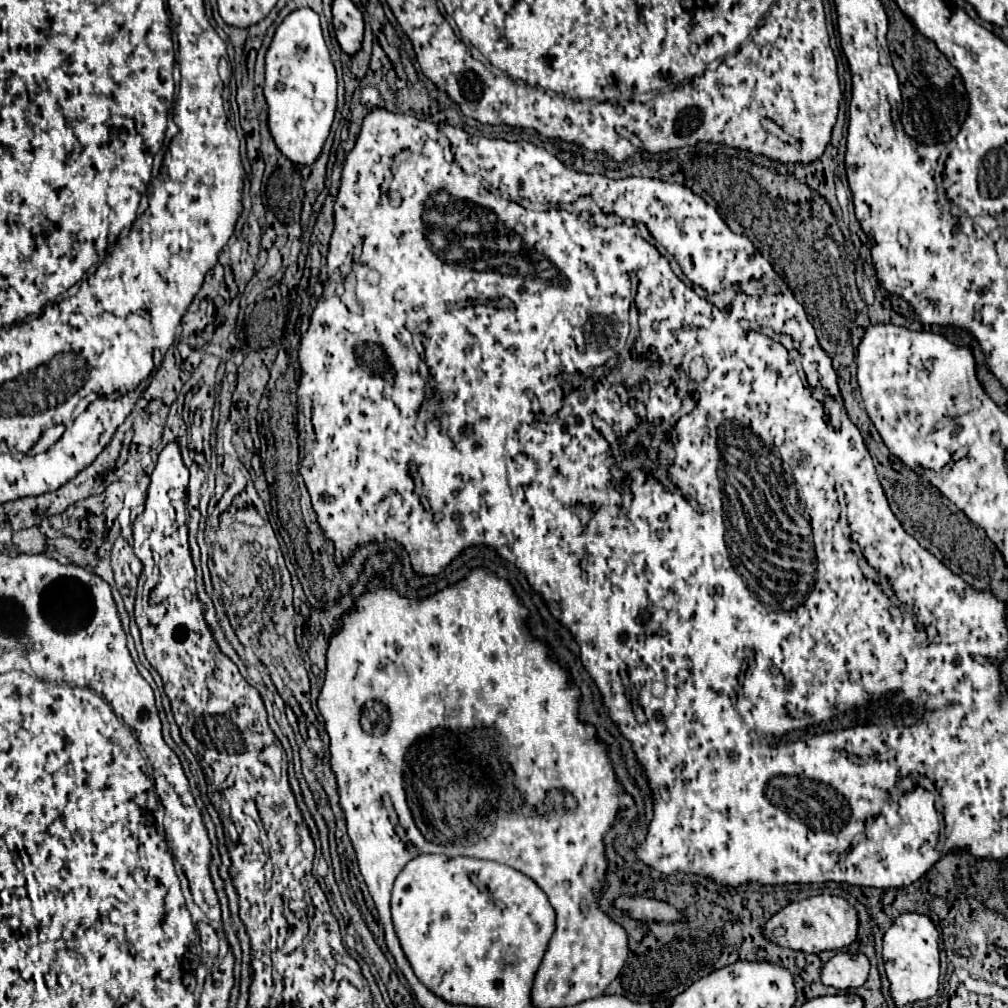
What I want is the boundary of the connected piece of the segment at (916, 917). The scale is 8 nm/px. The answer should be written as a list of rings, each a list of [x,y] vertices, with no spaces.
[[[904,912],[904,914],[900,914],[894,920],[890,930],[884,934],[884,952],[882,952],[884,968],[886,968],[886,974],[888,974],[888,980],[890,980],[892,998],[896,1000],[898,1006],[904,1006],[904,1004],[910,1004],[910,1002],[916,1002],[916,1000],[926,1000],[926,998],[930,998],[930,996],[934,996],[938,992],[940,978],[938,937],[940,941],[938,928],[934,926],[932,918],[926,916],[926,914],[920,914],[920,912]]]

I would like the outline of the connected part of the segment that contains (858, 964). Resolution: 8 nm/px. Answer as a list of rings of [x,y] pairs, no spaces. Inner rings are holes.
[[[838,952],[822,968],[822,982],[826,986],[848,990],[866,982],[870,972],[870,960],[862,952]]]

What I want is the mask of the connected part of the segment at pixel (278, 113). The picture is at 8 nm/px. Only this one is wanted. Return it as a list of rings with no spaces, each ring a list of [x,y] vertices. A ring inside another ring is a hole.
[[[294,10],[276,28],[266,52],[264,96],[268,102],[268,126],[278,150],[294,164],[314,164],[336,114],[336,72],[314,10]]]

